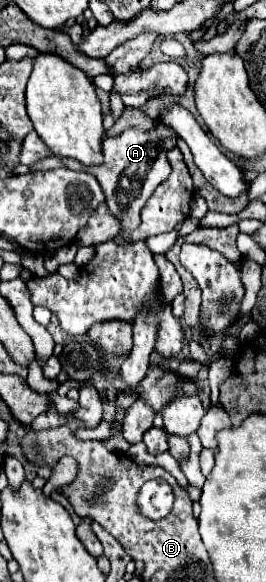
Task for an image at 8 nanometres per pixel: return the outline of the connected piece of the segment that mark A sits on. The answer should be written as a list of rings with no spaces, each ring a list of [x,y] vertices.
[[[157,125],[155,133],[139,133],[133,129],[123,131],[119,137],[103,137],[103,163],[101,165],[91,165],[85,167],[75,159],[65,159],[59,155],[47,157],[47,161],[39,161],[39,165],[33,165],[31,169],[35,171],[47,171],[55,167],[69,167],[73,171],[89,171],[97,177],[105,197],[107,197],[107,209],[109,213],[119,221],[121,231],[131,233],[139,223],[141,223],[141,209],[145,201],[151,197],[155,187],[167,179],[171,173],[171,165],[167,161],[167,149],[173,147],[173,139],[177,137],[171,133],[171,129]]]

